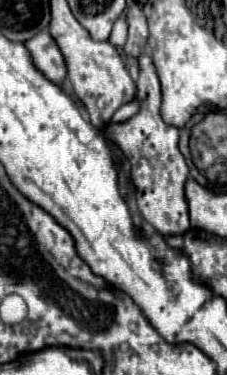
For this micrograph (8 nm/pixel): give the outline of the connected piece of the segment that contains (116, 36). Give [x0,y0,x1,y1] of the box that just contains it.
[109,16,127,48]

